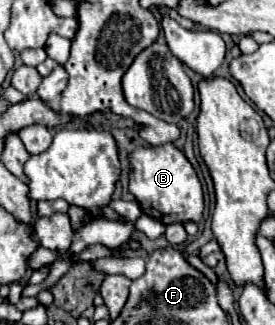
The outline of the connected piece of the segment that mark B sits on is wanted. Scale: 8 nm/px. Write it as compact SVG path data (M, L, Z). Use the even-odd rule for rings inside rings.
M159 144L159 146L141 146L129 154L129 192L139 202L143 214L167 224L175 222L199 222L203 218L203 188L195 174L195 168L185 158L183 150L175 144Z

